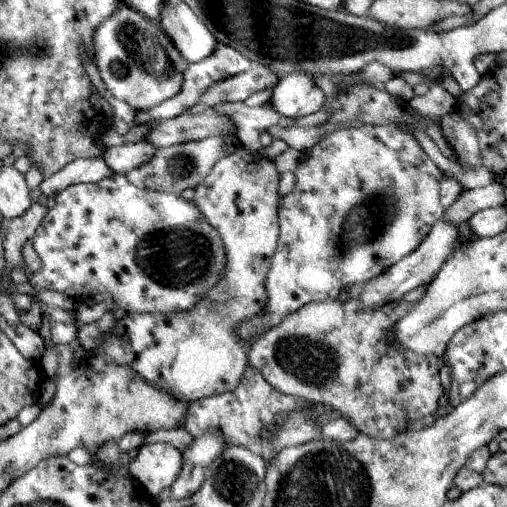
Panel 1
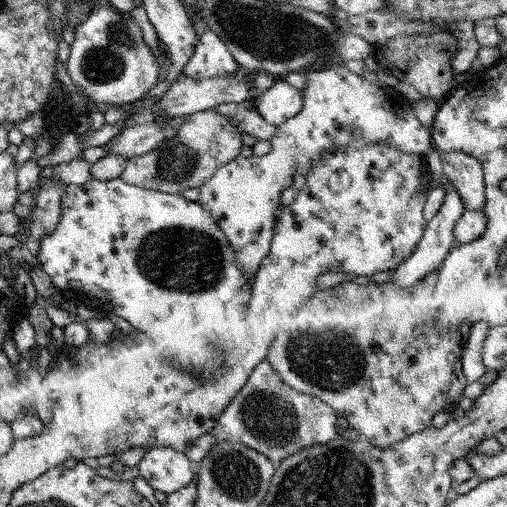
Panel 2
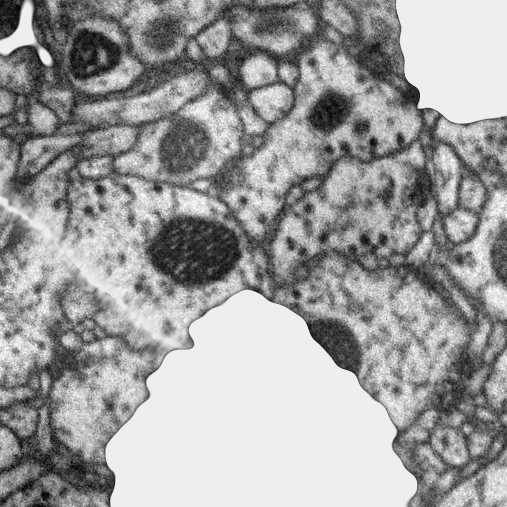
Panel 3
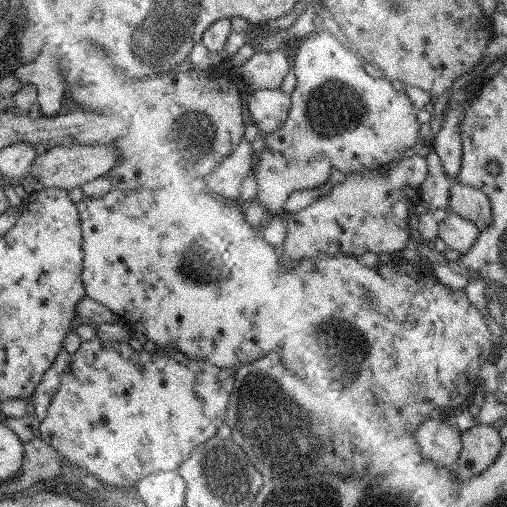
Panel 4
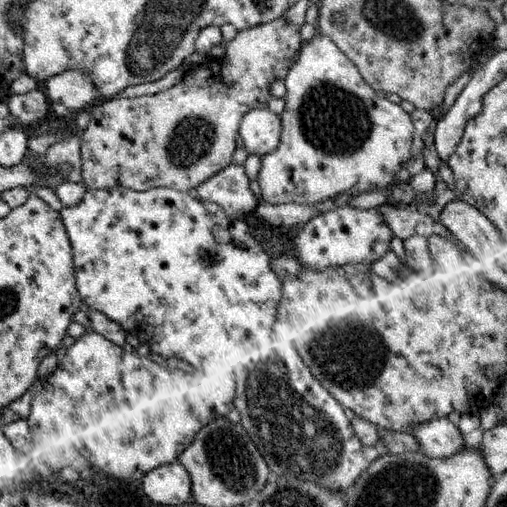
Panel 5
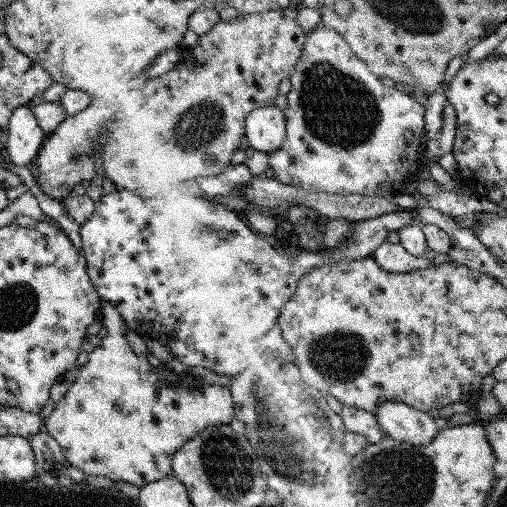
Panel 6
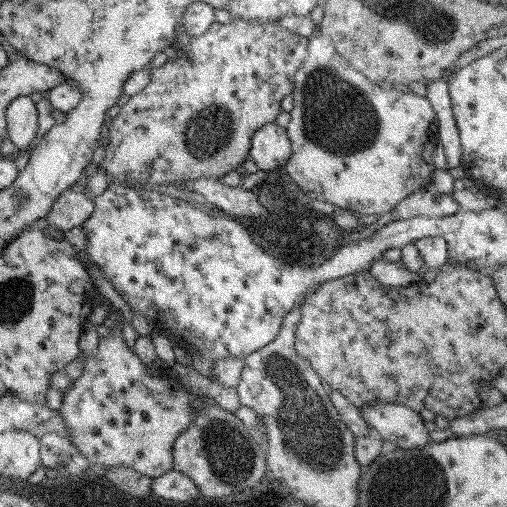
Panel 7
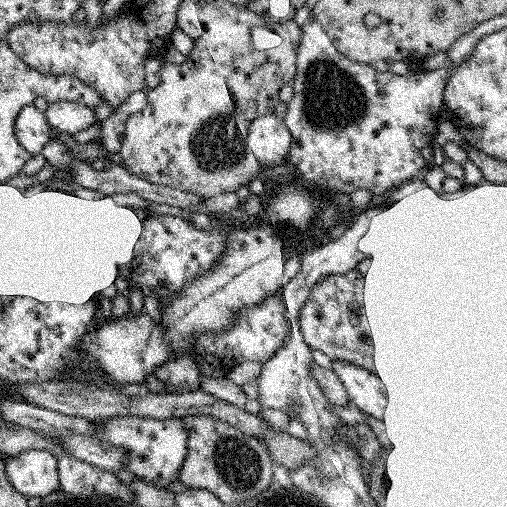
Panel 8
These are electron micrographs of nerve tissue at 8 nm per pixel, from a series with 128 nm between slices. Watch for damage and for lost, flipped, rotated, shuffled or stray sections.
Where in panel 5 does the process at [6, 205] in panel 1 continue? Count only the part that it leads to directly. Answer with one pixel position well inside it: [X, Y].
[9, 149]

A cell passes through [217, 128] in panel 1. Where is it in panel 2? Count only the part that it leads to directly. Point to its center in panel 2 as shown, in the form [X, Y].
[133, 141]

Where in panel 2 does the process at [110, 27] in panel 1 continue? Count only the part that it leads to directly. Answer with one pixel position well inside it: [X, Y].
[109, 58]

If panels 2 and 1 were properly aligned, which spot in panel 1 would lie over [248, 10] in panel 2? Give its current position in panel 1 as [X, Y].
[256, 9]

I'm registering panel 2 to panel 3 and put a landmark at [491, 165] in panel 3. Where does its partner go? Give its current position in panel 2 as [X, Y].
[490, 172]

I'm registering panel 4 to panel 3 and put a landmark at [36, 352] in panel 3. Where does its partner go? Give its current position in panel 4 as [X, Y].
[34, 352]

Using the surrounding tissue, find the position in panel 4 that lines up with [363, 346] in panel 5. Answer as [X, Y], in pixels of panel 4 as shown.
[348, 345]

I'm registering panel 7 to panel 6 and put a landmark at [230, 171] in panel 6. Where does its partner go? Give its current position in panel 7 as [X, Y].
[234, 179]

